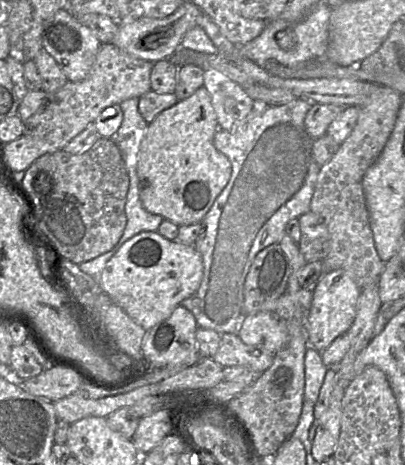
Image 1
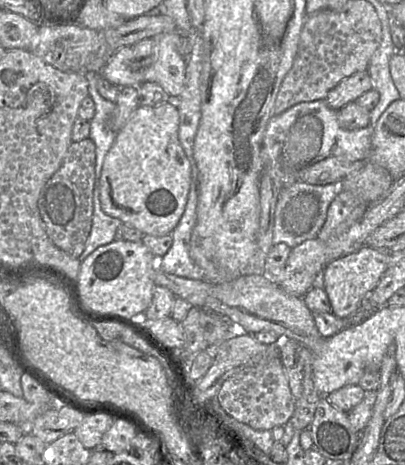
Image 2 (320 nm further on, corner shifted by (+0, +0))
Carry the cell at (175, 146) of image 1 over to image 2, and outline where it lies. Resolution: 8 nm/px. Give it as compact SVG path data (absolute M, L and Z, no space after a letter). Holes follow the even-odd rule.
M170 99L156 106L139 106L131 114L117 133L102 165L99 197L101 208L107 215L138 229L144 235L171 234L185 210L192 181L191 165L180 144L178 130L179 113Z

